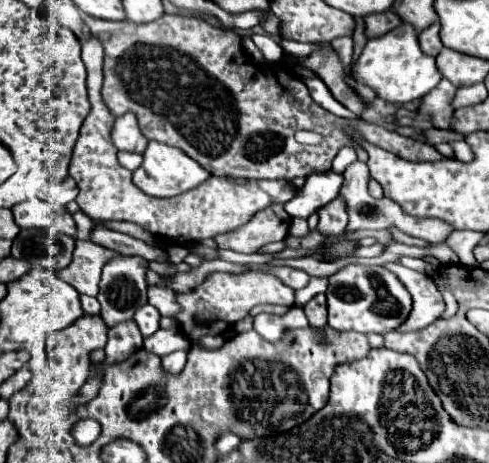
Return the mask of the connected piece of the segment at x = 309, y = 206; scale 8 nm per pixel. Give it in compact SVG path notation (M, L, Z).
M327 170L325 174L311 174L303 188L299 188L297 196L285 204L287 214L291 218L309 218L315 210L329 204L339 196L343 186L343 174Z

